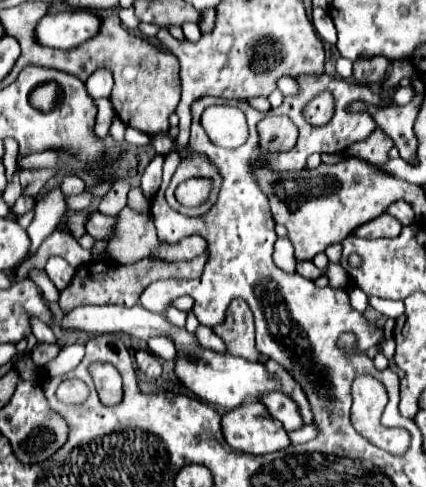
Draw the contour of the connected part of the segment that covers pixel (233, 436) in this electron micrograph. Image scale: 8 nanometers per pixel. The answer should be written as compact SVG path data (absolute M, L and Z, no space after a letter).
M259 402L241 404L241 408L223 414L221 428L225 442L245 454L263 456L289 446L283 426Z

